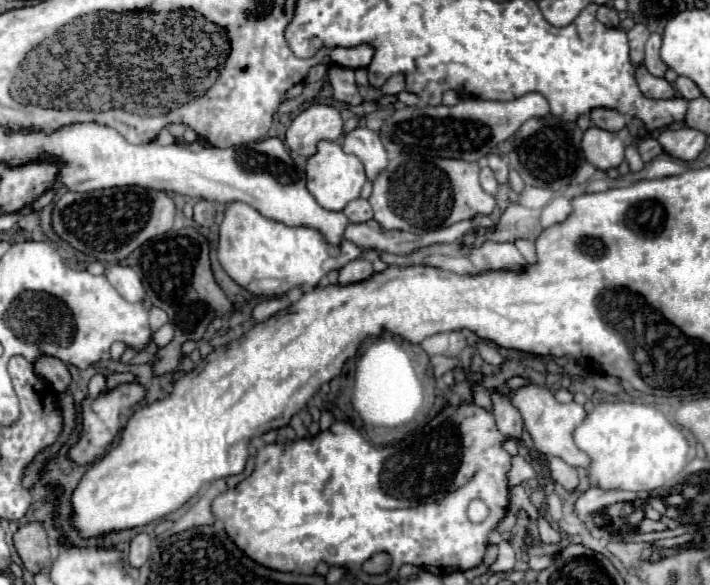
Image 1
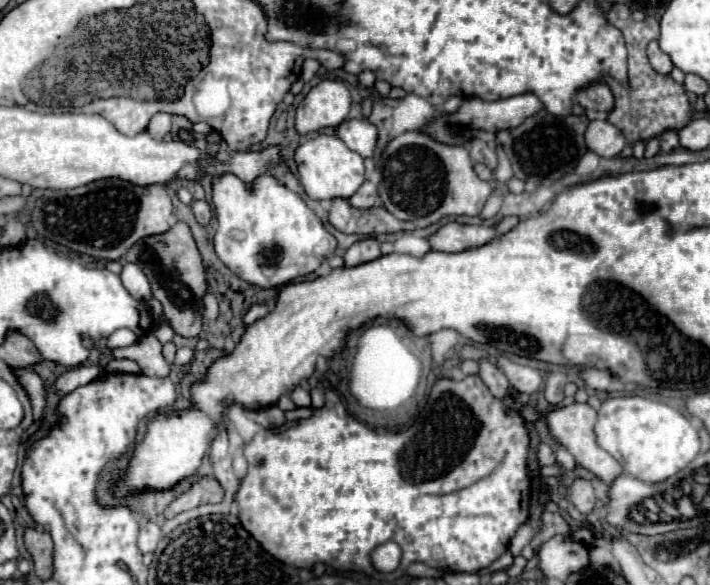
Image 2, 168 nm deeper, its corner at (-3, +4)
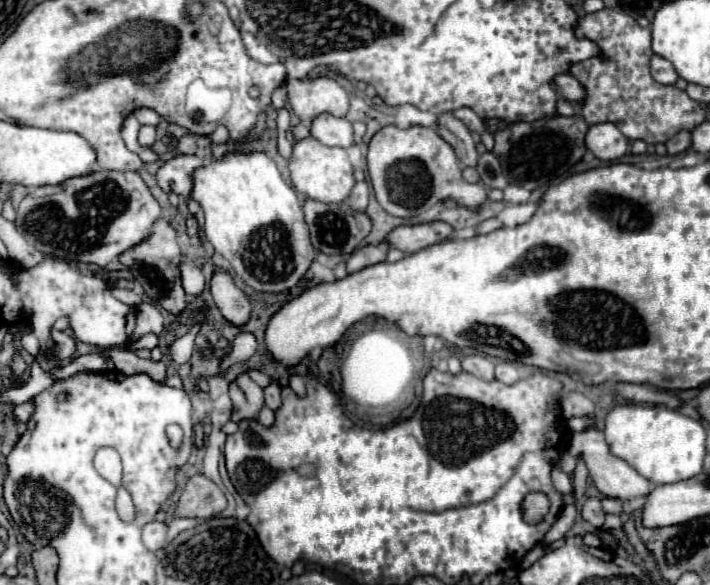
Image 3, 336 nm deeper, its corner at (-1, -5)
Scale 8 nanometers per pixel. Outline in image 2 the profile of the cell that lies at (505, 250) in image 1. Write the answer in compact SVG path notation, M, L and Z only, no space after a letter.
M447 222L437 232L433 232L427 240L433 246L433 250L461 252L473 246L483 246L495 236L499 236L499 232L491 226L471 226L471 224Z

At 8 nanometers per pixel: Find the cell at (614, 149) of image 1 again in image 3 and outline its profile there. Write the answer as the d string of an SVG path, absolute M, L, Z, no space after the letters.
M599 123L589 127L585 145L597 159L615 161L627 153L629 141L613 123Z

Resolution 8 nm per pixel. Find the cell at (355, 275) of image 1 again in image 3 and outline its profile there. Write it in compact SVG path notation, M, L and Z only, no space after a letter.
M365 245L365 247L351 253L351 257L347 261L347 273L361 271L361 269L375 265L375 263L381 263L381 261L385 261L385 251L381 251L375 245Z

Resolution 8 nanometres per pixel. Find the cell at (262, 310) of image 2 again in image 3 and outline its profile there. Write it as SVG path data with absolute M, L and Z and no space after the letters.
M241 331L237 335L237 349L231 349L231 353L227 355L227 359L223 361L223 367L225 365L231 367L235 363L243 363L251 355L255 355L255 351L257 351L257 339L255 339L255 335L249 333L249 331Z

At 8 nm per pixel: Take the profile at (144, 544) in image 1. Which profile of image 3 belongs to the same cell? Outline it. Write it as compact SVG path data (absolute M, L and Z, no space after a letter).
M151 521L143 527L143 543L149 551L157 551L165 547L165 535L167 535L167 525L159 521Z

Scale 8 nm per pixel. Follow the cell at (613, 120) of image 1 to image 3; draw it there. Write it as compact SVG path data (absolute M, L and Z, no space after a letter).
M557 75L553 79L553 87L561 99L565 99L573 105L581 105L585 101L583 85L573 75Z

